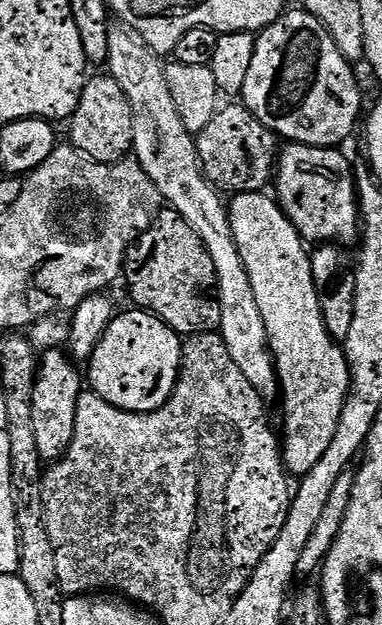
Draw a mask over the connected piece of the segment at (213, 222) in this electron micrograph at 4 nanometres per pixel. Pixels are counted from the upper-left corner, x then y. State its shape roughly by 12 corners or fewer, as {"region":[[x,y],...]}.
{"region":[[122,23],[106,68],[135,116],[134,160],[205,242],[231,215],[199,164],[167,71]]}

